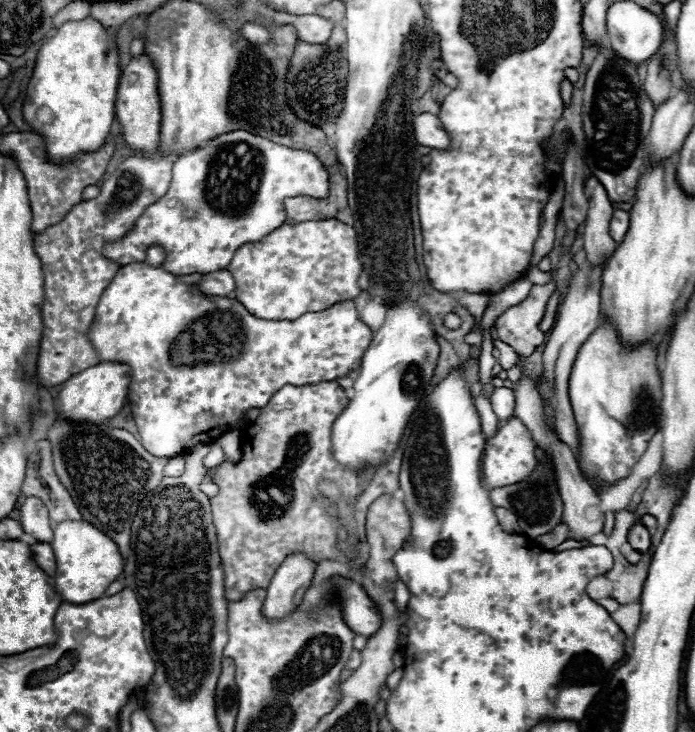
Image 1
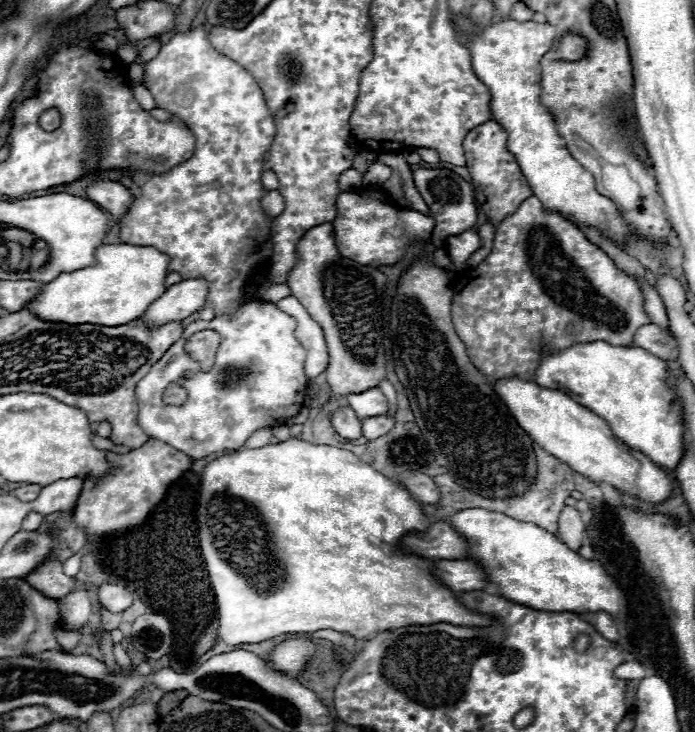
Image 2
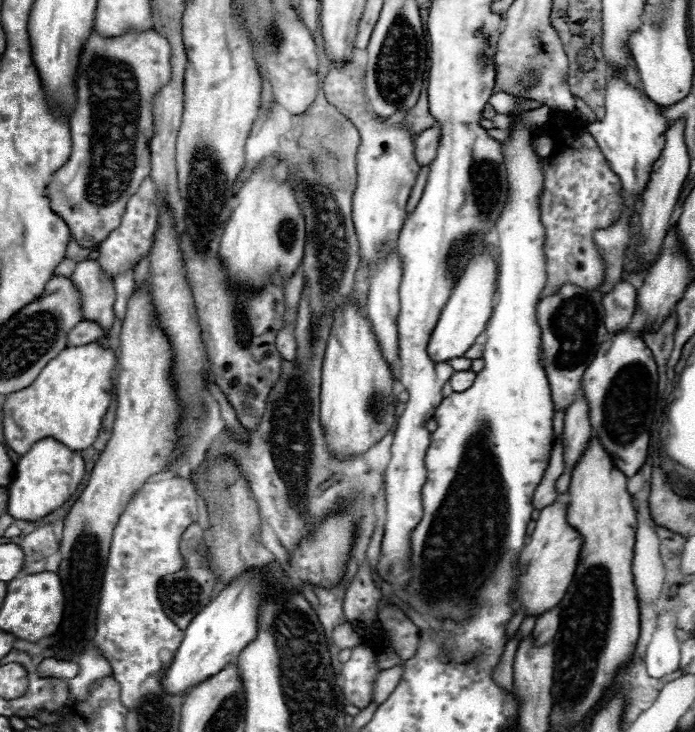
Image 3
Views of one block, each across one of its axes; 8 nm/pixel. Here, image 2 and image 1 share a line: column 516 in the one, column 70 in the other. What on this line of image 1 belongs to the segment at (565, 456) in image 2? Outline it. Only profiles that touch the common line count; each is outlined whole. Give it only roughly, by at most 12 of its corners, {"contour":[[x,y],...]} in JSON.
{"contour":[[102,362],[62,384],[58,416],[102,424],[126,402],[130,368]]}

